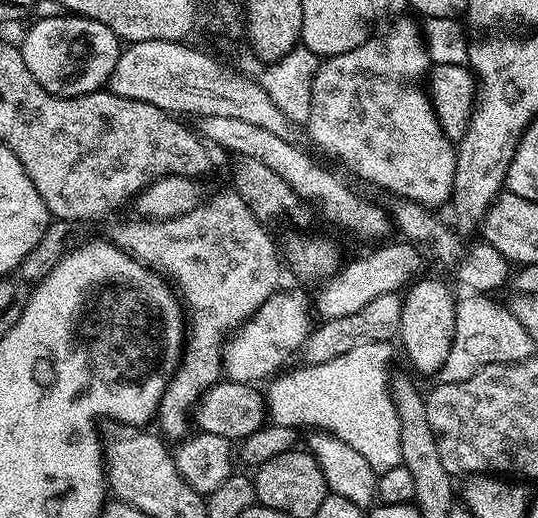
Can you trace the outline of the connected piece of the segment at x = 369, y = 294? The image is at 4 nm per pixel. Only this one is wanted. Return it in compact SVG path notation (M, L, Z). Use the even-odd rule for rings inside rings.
M383 244L381 247L371 248L374 250L367 257L358 257L355 261L347 260L338 272L325 278L317 286L318 294L312 297L313 312L317 316L319 313L322 321L340 319L344 315L356 315L356 311L360 311L364 303L372 303L372 299L380 299L380 295L405 290L423 272L422 257L415 246L401 244ZM382 247L383 249L378 249Z

